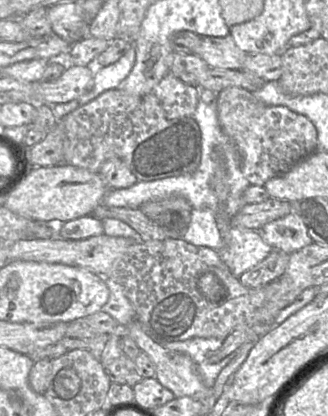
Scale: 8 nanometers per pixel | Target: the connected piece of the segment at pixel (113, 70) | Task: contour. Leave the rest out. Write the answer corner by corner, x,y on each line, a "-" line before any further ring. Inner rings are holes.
133,44
115,63
106,67
95,66
93,87
90,91
81,96
80,106
91,102
103,92
117,89
120,83
125,80
132,71
135,60
136,52

